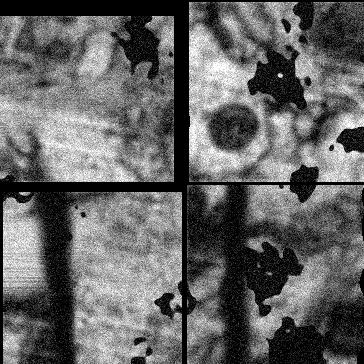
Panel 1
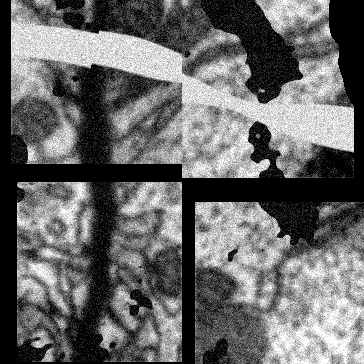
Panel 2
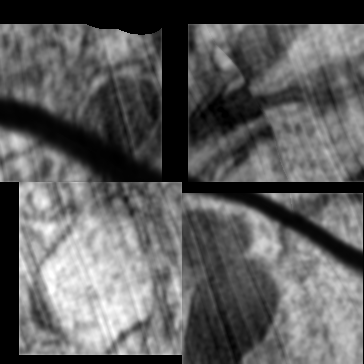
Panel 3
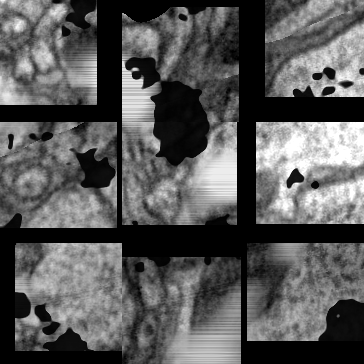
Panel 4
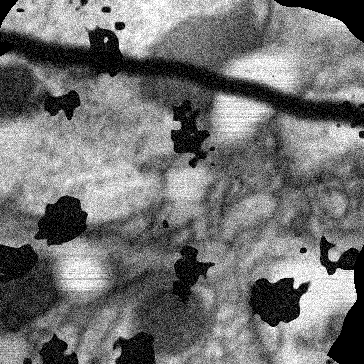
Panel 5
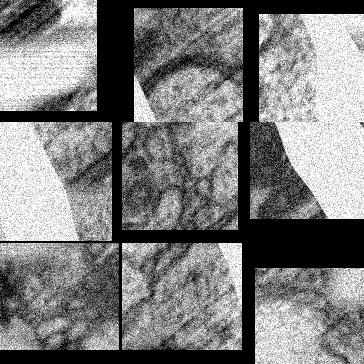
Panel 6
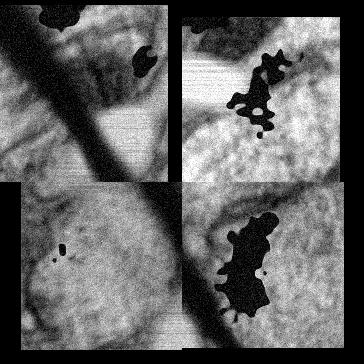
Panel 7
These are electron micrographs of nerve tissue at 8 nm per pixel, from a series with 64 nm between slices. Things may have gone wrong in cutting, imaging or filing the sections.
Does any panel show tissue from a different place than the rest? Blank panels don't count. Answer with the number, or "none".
none

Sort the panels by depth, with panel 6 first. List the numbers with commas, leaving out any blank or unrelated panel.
6, 1, 2, 3, 5, 7, 4

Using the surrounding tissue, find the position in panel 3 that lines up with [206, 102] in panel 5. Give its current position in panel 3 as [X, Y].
[190, 227]

